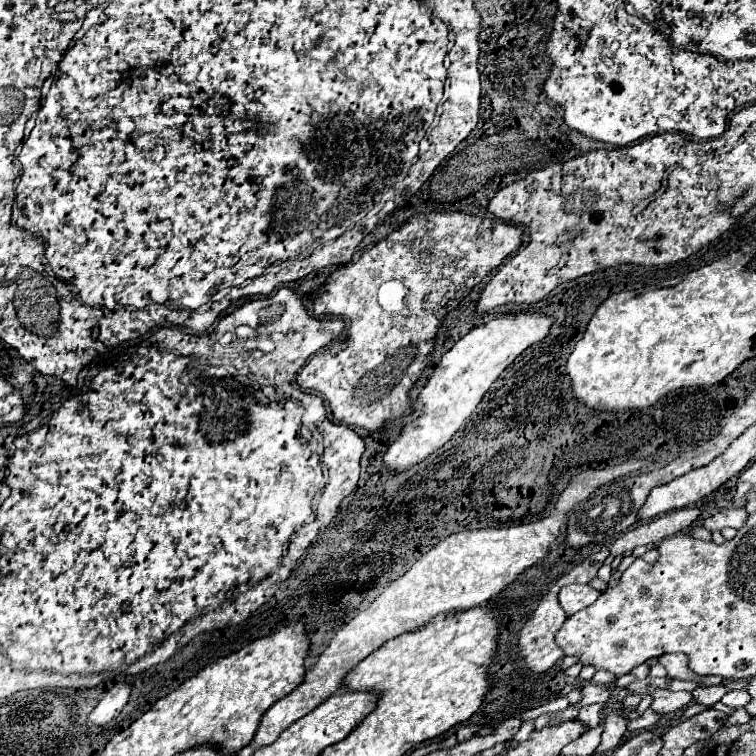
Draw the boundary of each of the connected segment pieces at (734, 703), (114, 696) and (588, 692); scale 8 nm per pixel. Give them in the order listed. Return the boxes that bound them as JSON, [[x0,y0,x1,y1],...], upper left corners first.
[[722,691,750,707],[90,683,132,725],[578,683,610,707]]

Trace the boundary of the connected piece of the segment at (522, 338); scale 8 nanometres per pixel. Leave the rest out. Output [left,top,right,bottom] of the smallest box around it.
[384,313,552,471]

